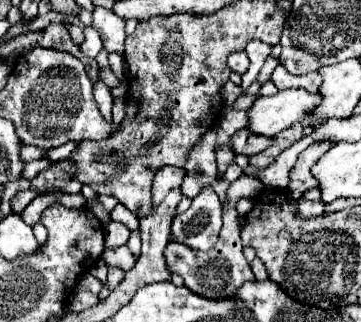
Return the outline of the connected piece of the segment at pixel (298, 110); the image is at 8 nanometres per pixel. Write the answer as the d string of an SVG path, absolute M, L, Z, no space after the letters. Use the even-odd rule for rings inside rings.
M284 89L272 97L256 97L248 127L258 135L276 135L294 123L302 123L318 103L320 93L306 89Z

